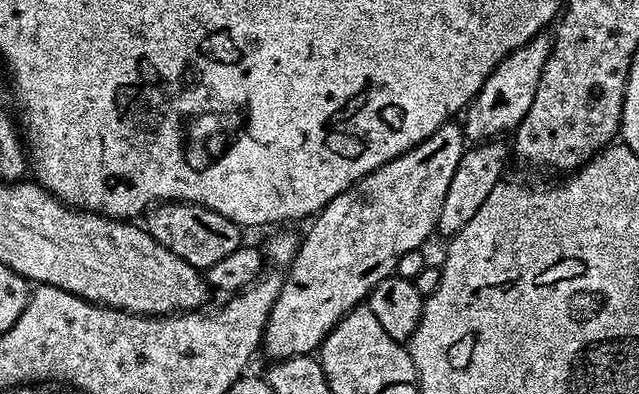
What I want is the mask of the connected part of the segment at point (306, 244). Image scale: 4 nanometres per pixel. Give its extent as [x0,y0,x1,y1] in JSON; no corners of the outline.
[262,121,465,360]

